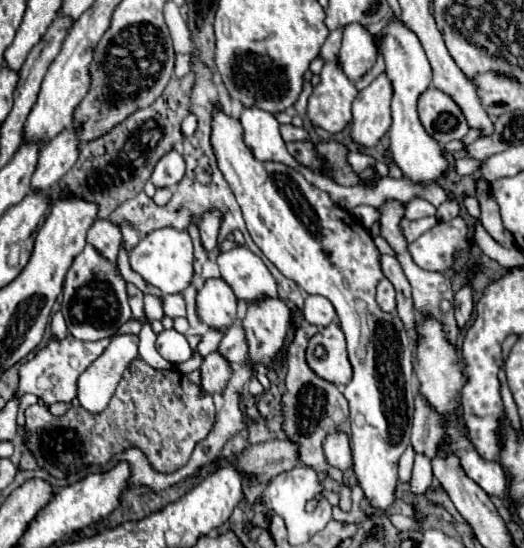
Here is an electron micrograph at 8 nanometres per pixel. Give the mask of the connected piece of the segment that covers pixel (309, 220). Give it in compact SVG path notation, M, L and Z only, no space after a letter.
M220 107L212 111L212 135L210 145L214 149L218 169L228 181L236 201L244 213L244 221L254 243L260 251L280 269L282 275L296 281L306 293L326 297L340 319L340 327L346 335L348 359L352 365L352 379L344 385L342 393L348 399L350 423L352 423L352 459L356 479L372 507L388 511L396 493L398 479L398 459L410 443L410 417L414 413L414 391L418 389L418 379L412 369L412 345L402 321L394 313L382 313L376 303L376 285L384 279L380 269L380 251L376 249L370 233L352 219L352 215L332 203L328 193L320 191L308 183L302 173L290 169L288 165L274 161L258 161L244 143L244 131L238 119L226 115Z

